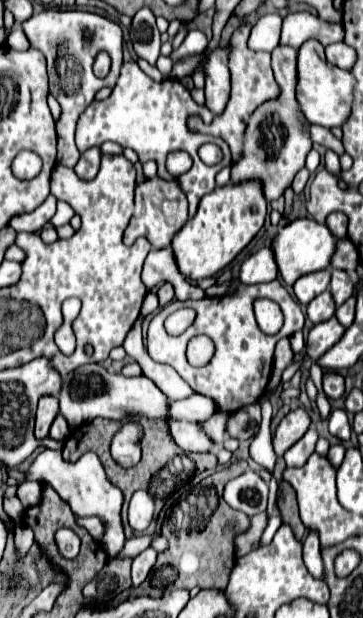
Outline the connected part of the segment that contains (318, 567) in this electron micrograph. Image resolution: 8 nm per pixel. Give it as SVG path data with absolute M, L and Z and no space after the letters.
M315 530L307 532L307 538L303 540L303 560L307 570L315 576L321 578L323 574L323 560L321 560L321 552L319 552L319 538L315 534Z

